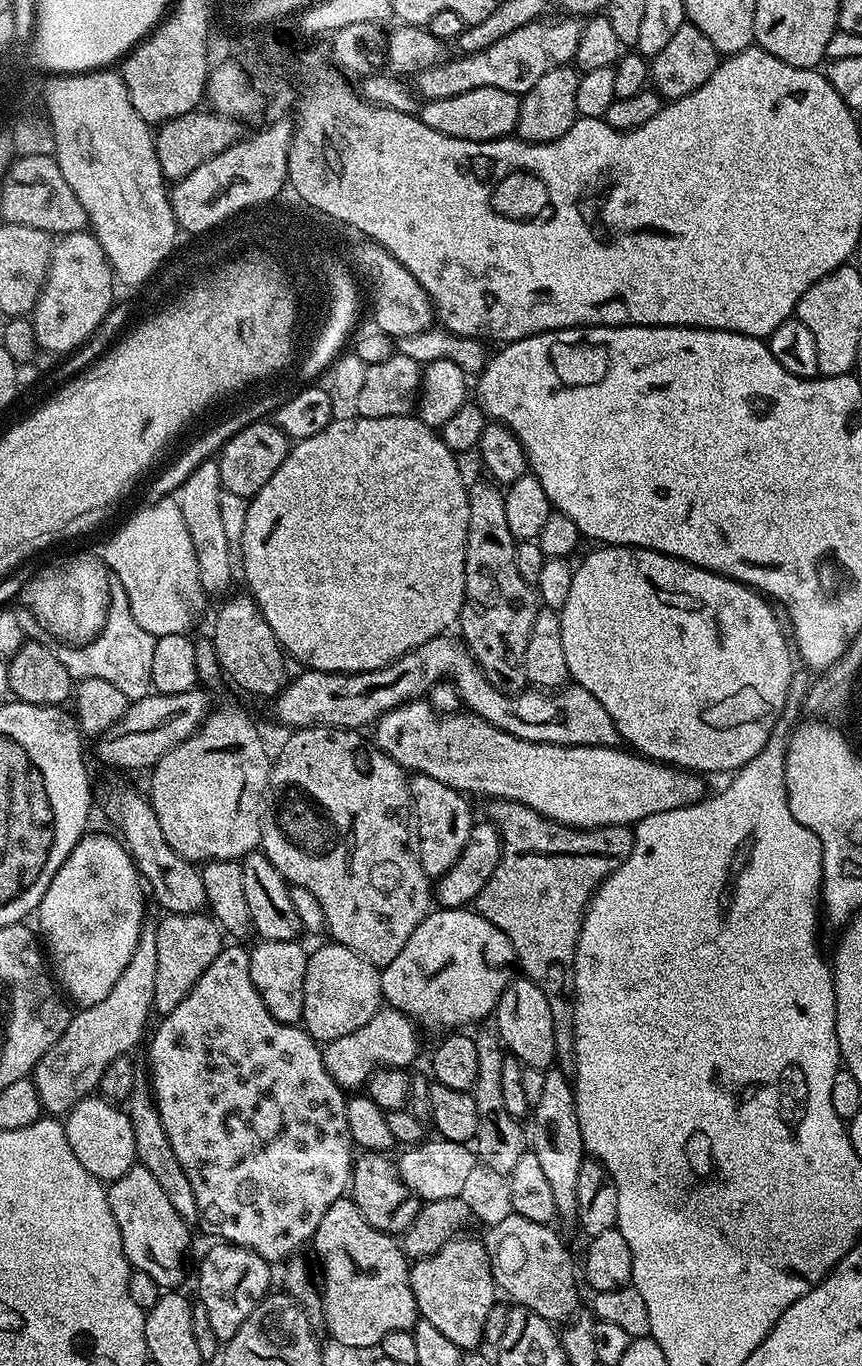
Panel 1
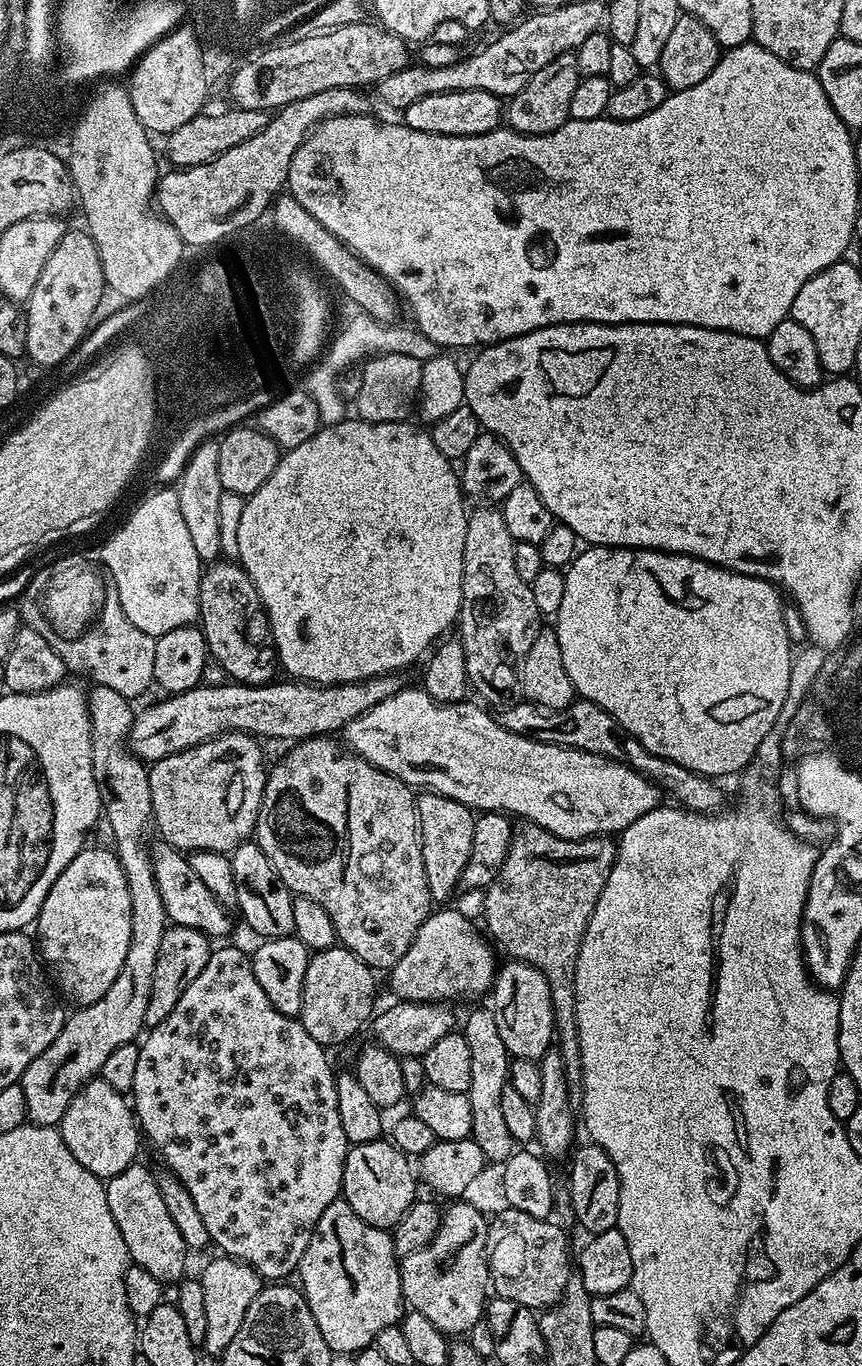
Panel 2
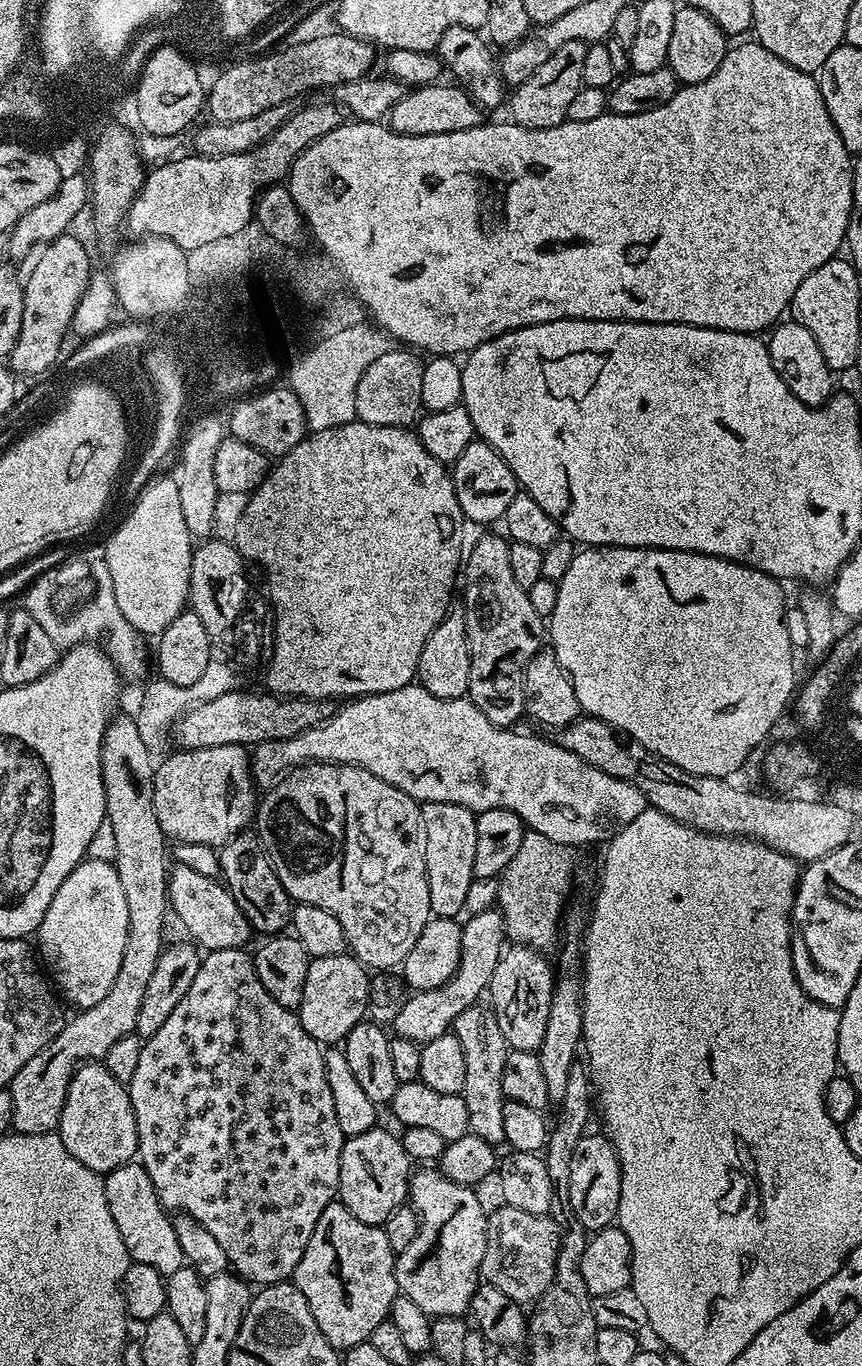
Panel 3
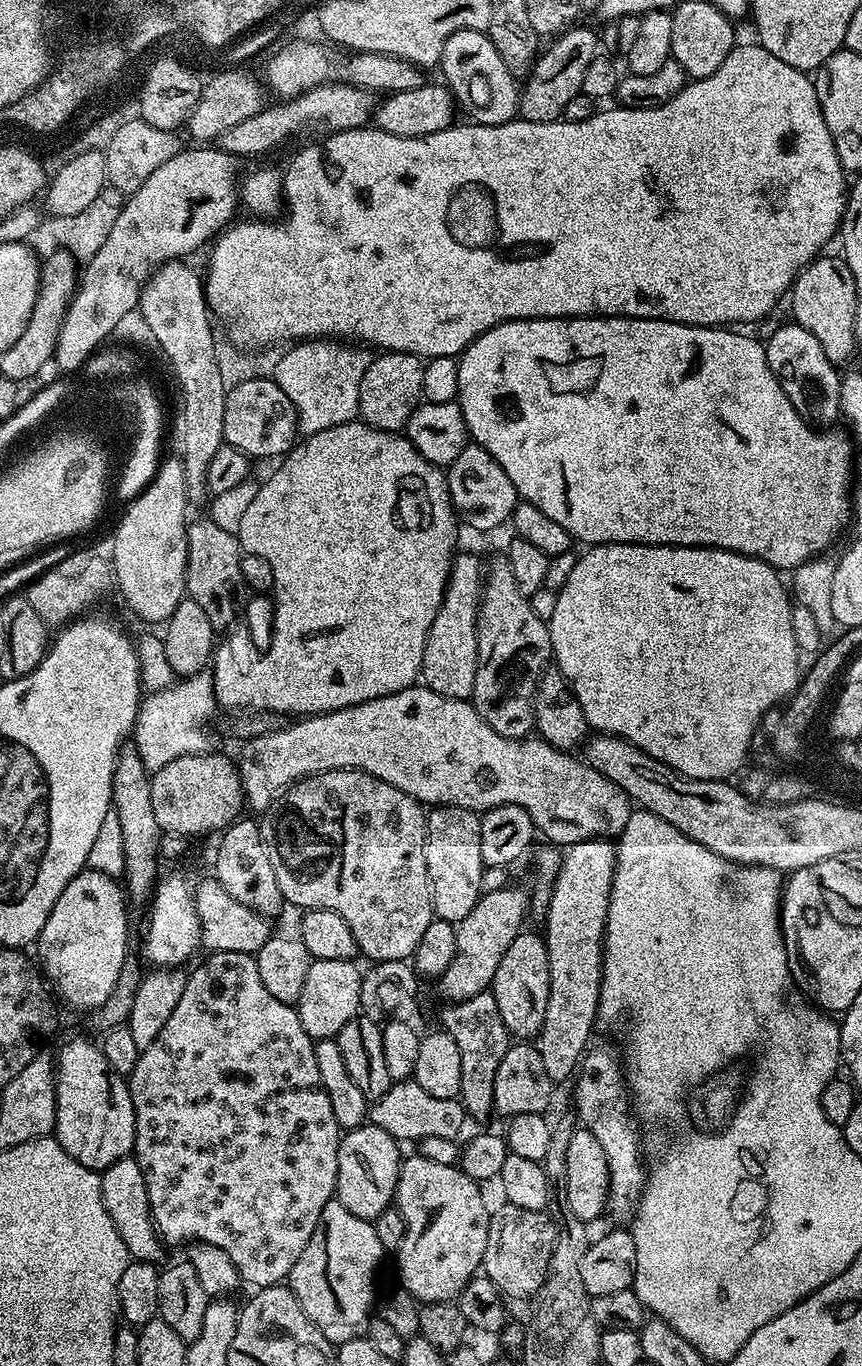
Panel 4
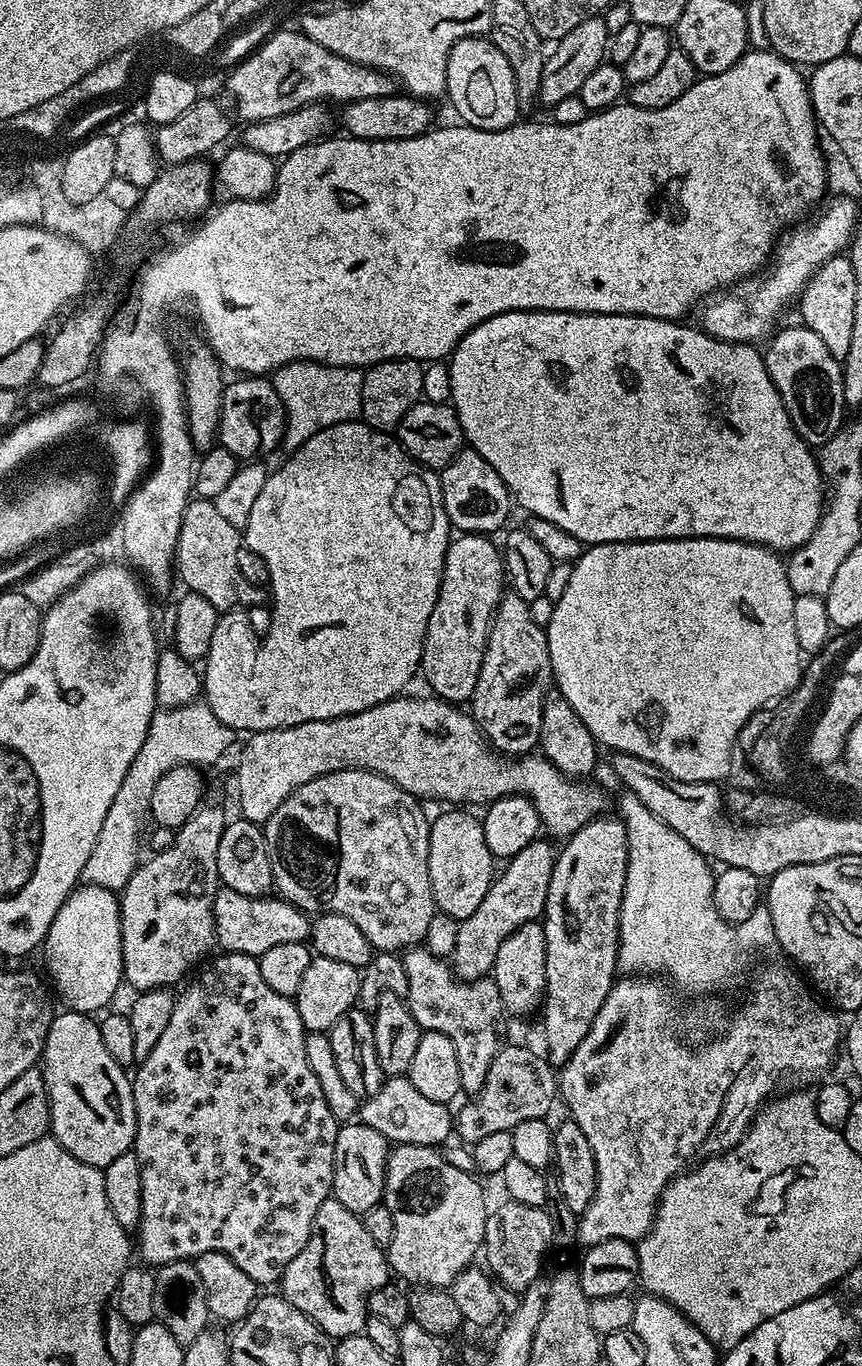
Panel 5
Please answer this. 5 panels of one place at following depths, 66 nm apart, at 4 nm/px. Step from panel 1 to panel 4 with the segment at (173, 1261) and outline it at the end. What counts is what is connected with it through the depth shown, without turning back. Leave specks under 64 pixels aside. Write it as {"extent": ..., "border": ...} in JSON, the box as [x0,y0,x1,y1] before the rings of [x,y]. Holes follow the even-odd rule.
{"extent":[100,1155,166,1265],"border":[[[126,1155],[109,1168],[103,1169],[100,1172],[100,1185],[106,1214],[110,1214],[110,1222],[114,1222],[114,1230],[118,1230],[122,1242],[126,1242],[129,1257],[132,1260],[145,1260],[147,1264],[159,1265],[166,1248],[152,1221],[150,1198],[146,1194],[146,1178],[136,1159]]]}

